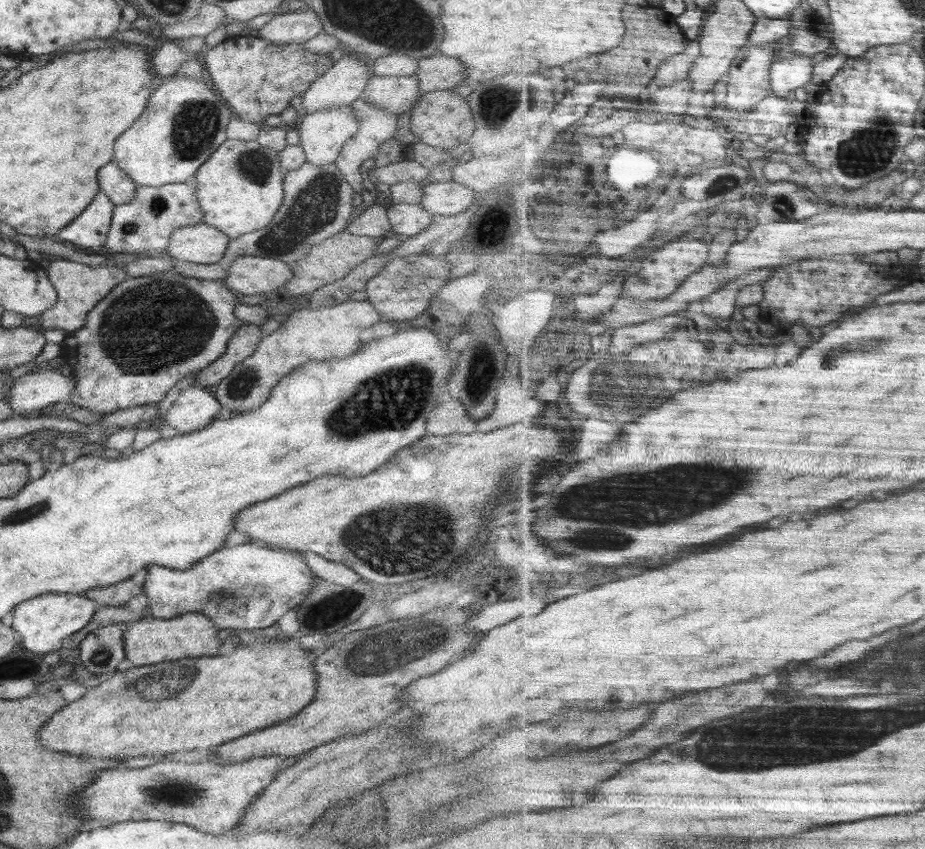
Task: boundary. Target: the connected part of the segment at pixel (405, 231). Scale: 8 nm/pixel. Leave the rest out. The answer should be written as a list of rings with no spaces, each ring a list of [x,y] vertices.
[[[392,204],[387,210],[391,232],[404,236],[415,236],[431,224],[431,215],[419,204]]]

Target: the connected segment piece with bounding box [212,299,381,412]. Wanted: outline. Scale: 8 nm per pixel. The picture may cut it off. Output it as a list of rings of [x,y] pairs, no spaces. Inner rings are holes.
[[[344,299],[344,304],[338,303],[318,308],[299,309],[289,316],[288,320],[276,331],[262,336],[254,353],[248,358],[242,360],[236,365],[236,368],[226,377],[223,378],[213,389],[216,400],[221,406],[228,410],[249,411],[258,408],[270,397],[272,389],[276,386],[282,377],[290,374],[298,366],[302,366],[308,361],[330,360],[334,358],[350,357],[362,346],[359,335],[371,327],[373,324],[380,322],[381,317],[376,314],[376,308],[368,300],[351,300]]]

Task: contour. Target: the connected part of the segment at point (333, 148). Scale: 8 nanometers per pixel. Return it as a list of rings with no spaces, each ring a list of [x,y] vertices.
[[[336,106],[336,108],[322,108],[301,117],[297,122],[300,145],[304,150],[306,160],[312,166],[326,166],[335,164],[340,151],[346,141],[358,131],[358,120],[352,112],[351,106]]]

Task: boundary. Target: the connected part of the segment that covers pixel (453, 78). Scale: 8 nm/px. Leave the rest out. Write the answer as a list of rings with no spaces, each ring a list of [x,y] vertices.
[[[439,52],[418,59],[418,70],[415,74],[418,78],[418,88],[424,93],[452,89],[462,82],[467,82],[460,62]]]

